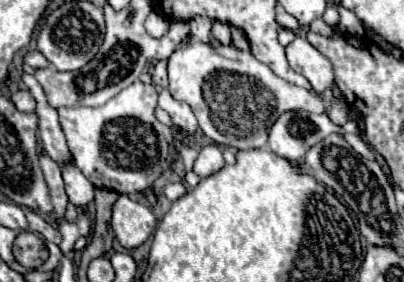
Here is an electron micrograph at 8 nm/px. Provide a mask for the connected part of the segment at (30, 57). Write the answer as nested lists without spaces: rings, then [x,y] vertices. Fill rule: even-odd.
[[[29,52],[25,56],[25,64],[33,66],[33,68],[47,68],[49,66],[49,60],[41,52]]]

